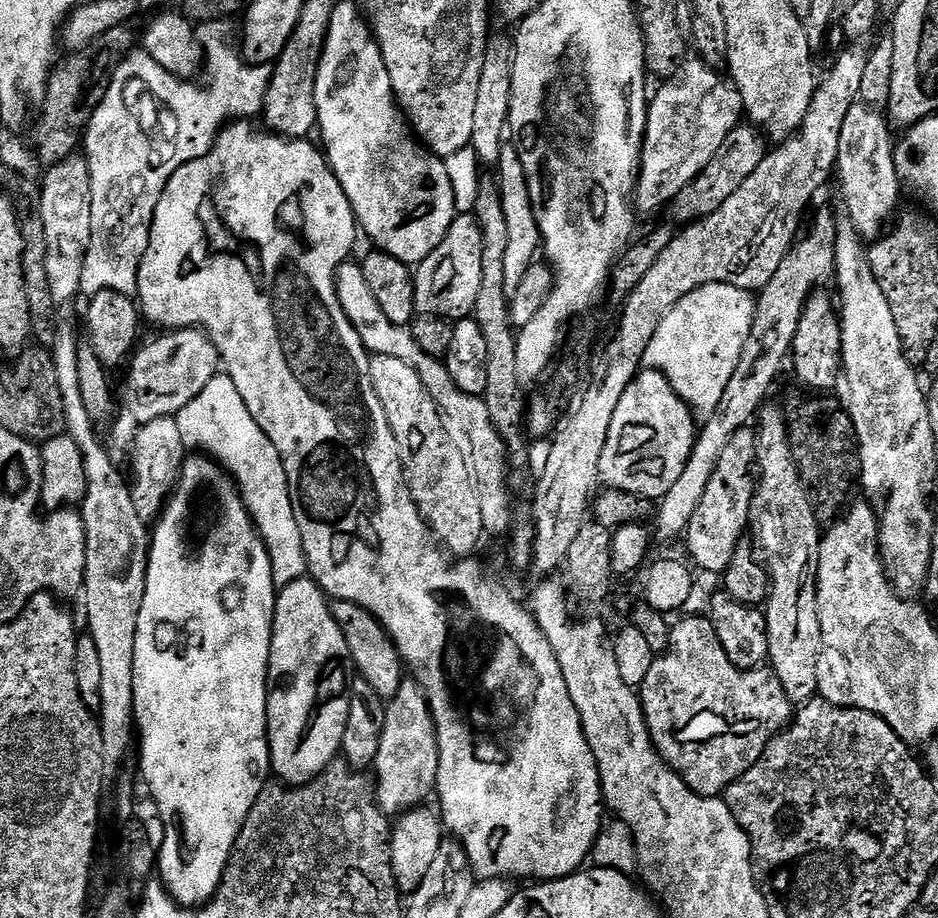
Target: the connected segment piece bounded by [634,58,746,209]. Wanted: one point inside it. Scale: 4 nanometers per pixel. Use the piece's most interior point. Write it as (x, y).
(689, 119)

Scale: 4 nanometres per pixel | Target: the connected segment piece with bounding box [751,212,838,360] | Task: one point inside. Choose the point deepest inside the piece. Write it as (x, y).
(780, 303)

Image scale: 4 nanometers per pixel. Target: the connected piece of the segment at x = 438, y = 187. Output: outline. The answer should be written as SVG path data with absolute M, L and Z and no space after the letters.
M378 60L370 68L372 74L378 74L372 78L372 86L376 88L376 94L380 94L376 100L376 108L372 114L372 124L368 122L364 128L356 128L358 132L352 132L354 138L336 138L338 132L350 134L350 126L344 124L332 124L326 133L326 159L340 180L344 191L349 193L354 201L354 207L362 221L362 228L369 232L374 239L380 240L379 247L404 261L409 266L419 265L421 260L428 257L435 248L444 241L450 230L453 220L458 215L458 205L455 202L454 186L447 174L444 160L424 147L415 137L413 129L399 108L395 99L392 79L388 70L378 70Z

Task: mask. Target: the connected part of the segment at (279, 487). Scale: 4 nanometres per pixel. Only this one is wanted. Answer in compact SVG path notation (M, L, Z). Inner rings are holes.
M216 375L196 398L175 415L175 433L178 432L184 447L204 450L234 479L257 532L262 528L296 528L302 522L292 504L290 480L281 449L269 431L262 428L263 423L248 407L246 398L232 394L233 377L224 375ZM212 408L216 408L216 416L212 416ZM236 412L250 417L240 420Z

